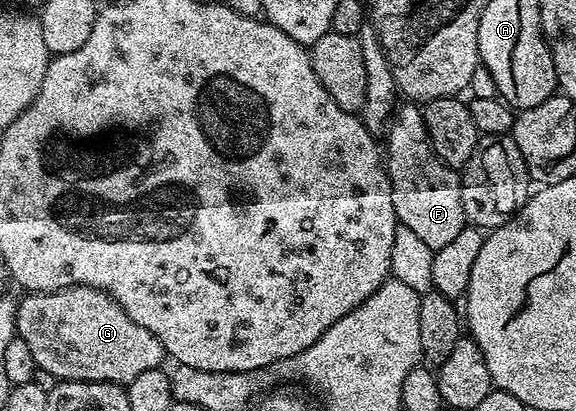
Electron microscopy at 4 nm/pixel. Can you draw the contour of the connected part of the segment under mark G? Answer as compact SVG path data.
M71 286L49 294L28 292L16 308L16 333L26 340L37 367L65 382L113 382L119 386L134 381L142 372L163 367L166 355L162 344L138 324L134 324L121 306L103 290L89 286Z

